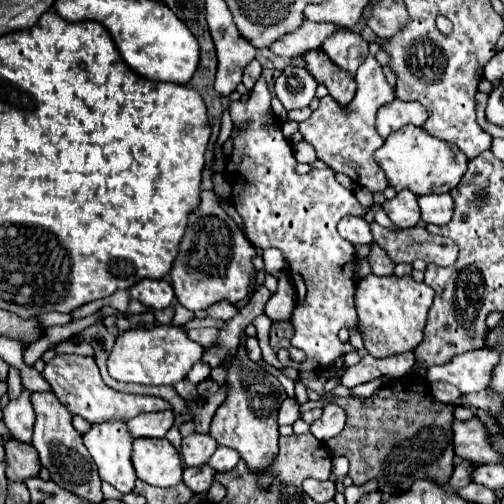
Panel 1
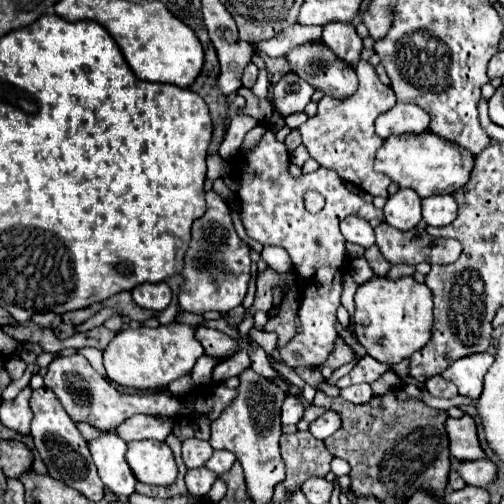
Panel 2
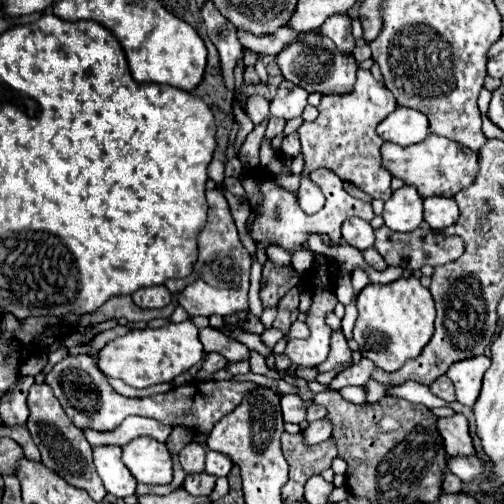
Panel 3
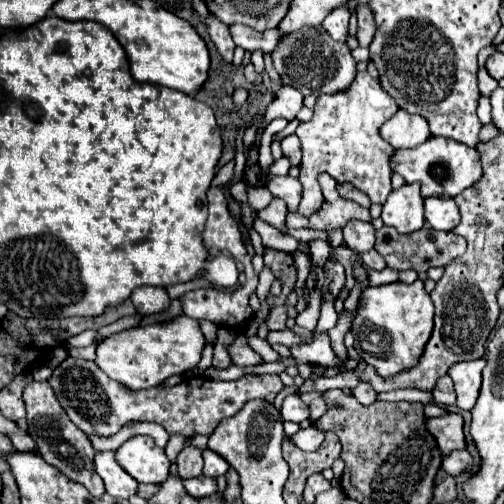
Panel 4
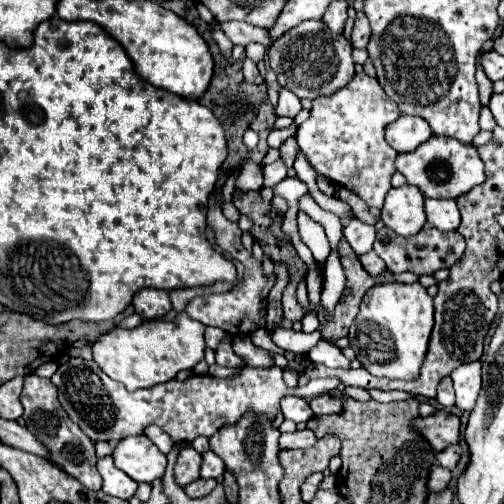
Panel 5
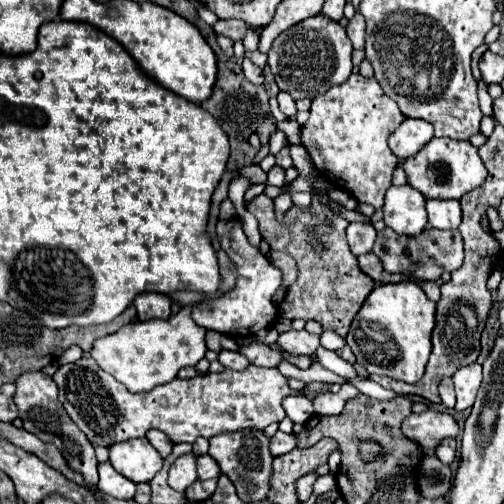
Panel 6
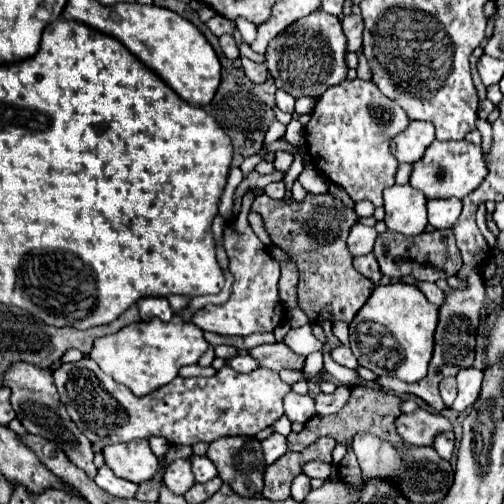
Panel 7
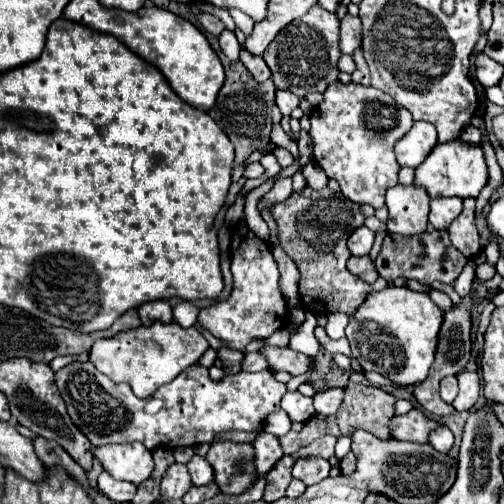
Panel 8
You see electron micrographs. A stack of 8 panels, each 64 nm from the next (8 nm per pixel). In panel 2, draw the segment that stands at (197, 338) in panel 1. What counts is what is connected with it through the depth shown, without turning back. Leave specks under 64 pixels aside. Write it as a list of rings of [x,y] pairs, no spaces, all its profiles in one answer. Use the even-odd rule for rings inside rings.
[[[200,326],[196,330],[196,338],[200,340],[200,344],[204,346],[204,352],[210,356],[220,356],[220,358],[230,358],[240,350],[240,344],[236,340],[232,340],[230,336],[214,330],[214,328],[206,328]]]

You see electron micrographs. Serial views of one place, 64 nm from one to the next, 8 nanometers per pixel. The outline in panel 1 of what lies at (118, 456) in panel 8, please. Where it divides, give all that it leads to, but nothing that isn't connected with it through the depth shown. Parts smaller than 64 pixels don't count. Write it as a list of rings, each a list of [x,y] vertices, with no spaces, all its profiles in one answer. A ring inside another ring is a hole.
[[[138,438],[132,444],[136,476],[152,486],[176,486],[182,480],[180,456],[166,438]]]

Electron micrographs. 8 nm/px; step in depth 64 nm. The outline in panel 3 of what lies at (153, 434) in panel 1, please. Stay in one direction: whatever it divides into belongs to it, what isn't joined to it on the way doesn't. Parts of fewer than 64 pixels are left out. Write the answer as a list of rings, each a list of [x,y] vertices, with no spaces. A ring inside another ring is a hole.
[[[128,416],[116,430],[112,432],[94,432],[94,430],[84,430],[88,442],[92,446],[104,446],[104,444],[128,444],[130,440],[138,436],[150,436],[158,442],[166,442],[168,434],[172,432],[170,426],[164,426],[152,418],[142,418],[142,416]]]

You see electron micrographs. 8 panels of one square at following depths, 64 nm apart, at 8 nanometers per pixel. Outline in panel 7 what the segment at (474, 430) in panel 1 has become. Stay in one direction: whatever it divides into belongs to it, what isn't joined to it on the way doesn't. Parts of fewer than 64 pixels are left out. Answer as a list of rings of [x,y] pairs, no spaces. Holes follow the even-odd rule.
[[[414,410],[412,414],[402,414],[396,420],[396,432],[406,444],[414,446],[432,446],[438,432],[452,430],[450,422],[440,414],[430,414],[426,410]]]

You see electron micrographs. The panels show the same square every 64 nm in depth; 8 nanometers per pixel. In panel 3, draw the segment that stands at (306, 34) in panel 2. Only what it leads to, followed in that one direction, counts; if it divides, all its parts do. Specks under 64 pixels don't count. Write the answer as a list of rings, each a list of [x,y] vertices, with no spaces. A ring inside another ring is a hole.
[[[284,26],[284,28],[278,28],[276,32],[268,34],[268,36],[252,36],[250,32],[244,32],[244,30],[236,30],[238,32],[238,40],[240,44],[250,50],[250,52],[256,52],[260,56],[276,56],[286,44],[290,44],[292,40],[296,40],[296,36],[300,32]]]

